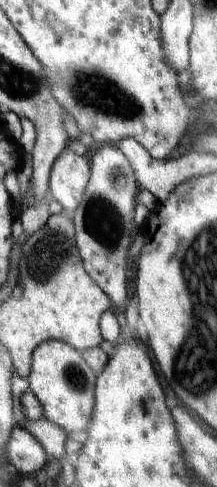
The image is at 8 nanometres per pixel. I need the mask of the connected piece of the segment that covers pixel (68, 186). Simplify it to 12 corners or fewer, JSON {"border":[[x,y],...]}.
{"border":[[64,149],[49,176],[72,215],[88,186],[88,158]]}

